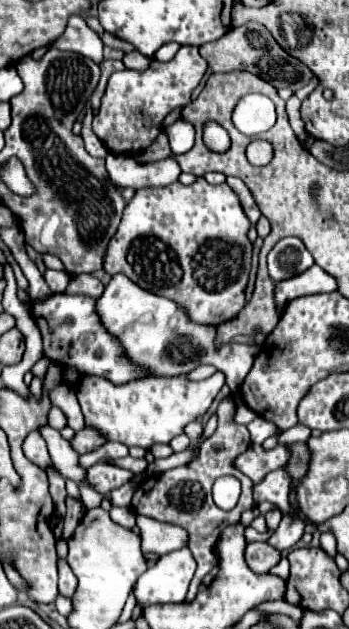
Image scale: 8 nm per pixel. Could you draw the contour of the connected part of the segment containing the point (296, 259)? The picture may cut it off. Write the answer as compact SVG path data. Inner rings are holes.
M296 237L280 239L268 255L268 271L274 281L304 273L310 265L314 265L314 259L306 251L306 247L302 247L302 241L298 241Z

